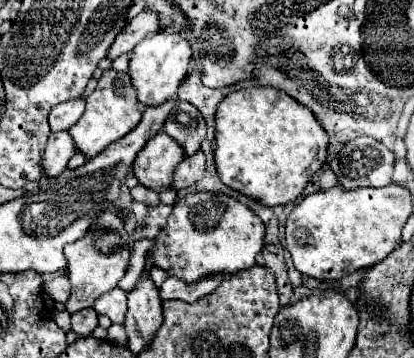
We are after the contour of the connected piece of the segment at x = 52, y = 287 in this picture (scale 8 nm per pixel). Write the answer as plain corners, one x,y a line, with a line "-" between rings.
61,275
61,277
55,277
53,281
45,283
43,291
45,291
45,295
51,297
53,301
57,301
57,303
67,303
67,299
69,299
69,295
71,295
71,283
67,281
67,275

